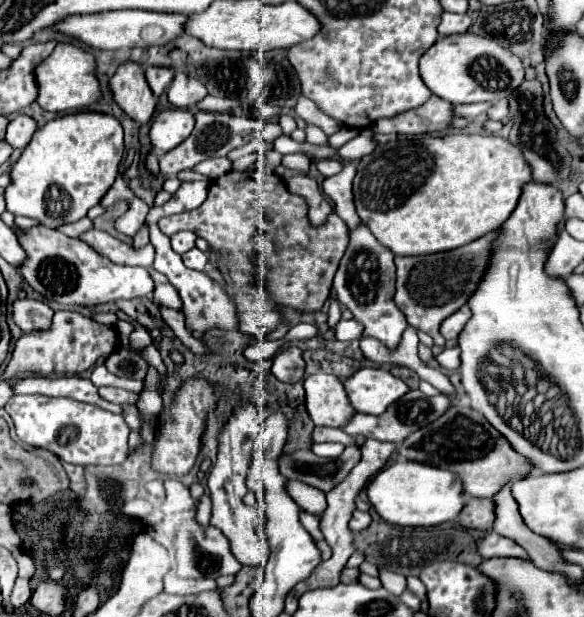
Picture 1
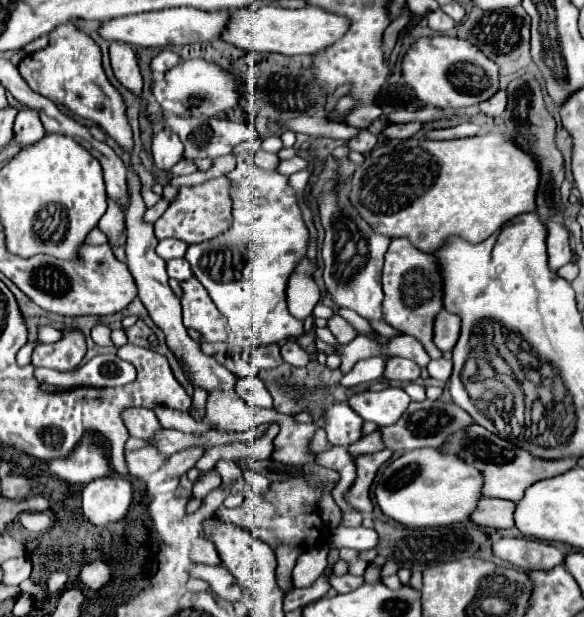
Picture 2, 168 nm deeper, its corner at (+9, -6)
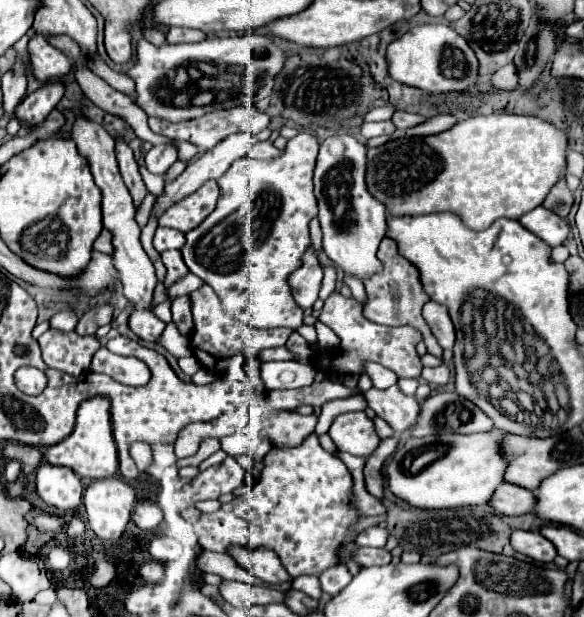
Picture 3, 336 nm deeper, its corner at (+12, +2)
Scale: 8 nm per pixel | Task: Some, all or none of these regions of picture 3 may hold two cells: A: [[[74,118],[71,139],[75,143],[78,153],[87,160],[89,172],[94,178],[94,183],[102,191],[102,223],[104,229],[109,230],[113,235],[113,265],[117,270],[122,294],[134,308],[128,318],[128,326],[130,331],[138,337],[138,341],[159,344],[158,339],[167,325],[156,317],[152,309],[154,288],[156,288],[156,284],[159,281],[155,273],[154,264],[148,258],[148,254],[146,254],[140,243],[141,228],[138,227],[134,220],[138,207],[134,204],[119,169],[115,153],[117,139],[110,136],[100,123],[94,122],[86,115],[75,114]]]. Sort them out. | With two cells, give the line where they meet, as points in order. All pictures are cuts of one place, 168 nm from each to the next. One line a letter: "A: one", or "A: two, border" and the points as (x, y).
A: one

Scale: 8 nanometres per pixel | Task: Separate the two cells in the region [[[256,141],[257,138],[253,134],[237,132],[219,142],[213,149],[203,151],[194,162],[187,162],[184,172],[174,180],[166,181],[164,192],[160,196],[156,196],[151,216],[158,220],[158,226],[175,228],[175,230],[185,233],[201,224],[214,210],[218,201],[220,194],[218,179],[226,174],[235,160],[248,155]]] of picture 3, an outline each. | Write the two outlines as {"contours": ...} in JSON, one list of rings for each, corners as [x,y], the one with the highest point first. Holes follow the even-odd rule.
{"contours":[[[[237,132],[219,142],[213,149],[203,151],[202,155],[194,162],[187,162],[186,168],[182,174],[179,174],[177,178],[174,178],[174,180],[170,182],[165,182],[164,192],[162,192],[160,196],[156,196],[156,202],[154,202],[154,206],[152,206],[151,216],[156,220],[159,220],[161,214],[164,214],[165,210],[168,210],[177,202],[184,200],[184,198],[196,192],[196,190],[201,188],[206,181],[218,181],[223,174],[226,174],[227,170],[229,170],[235,160],[249,154],[252,145],[254,145],[256,141],[257,138],[253,134]]],[[[206,181],[196,192],[165,210],[157,221],[158,226],[175,228],[183,233],[189,232],[201,224],[214,210],[219,194],[217,181]]]]}

